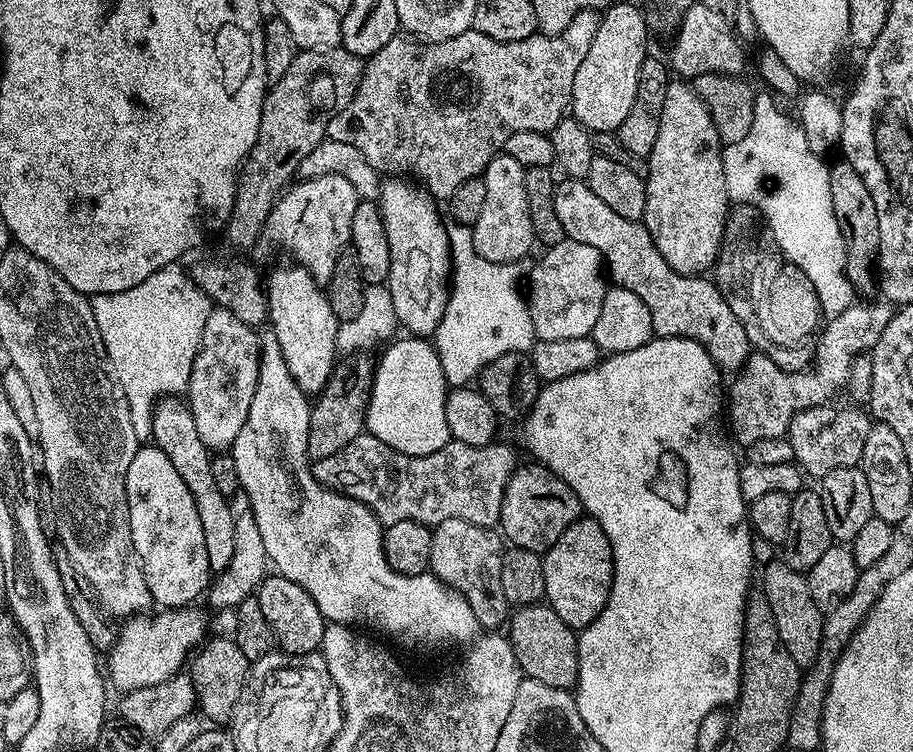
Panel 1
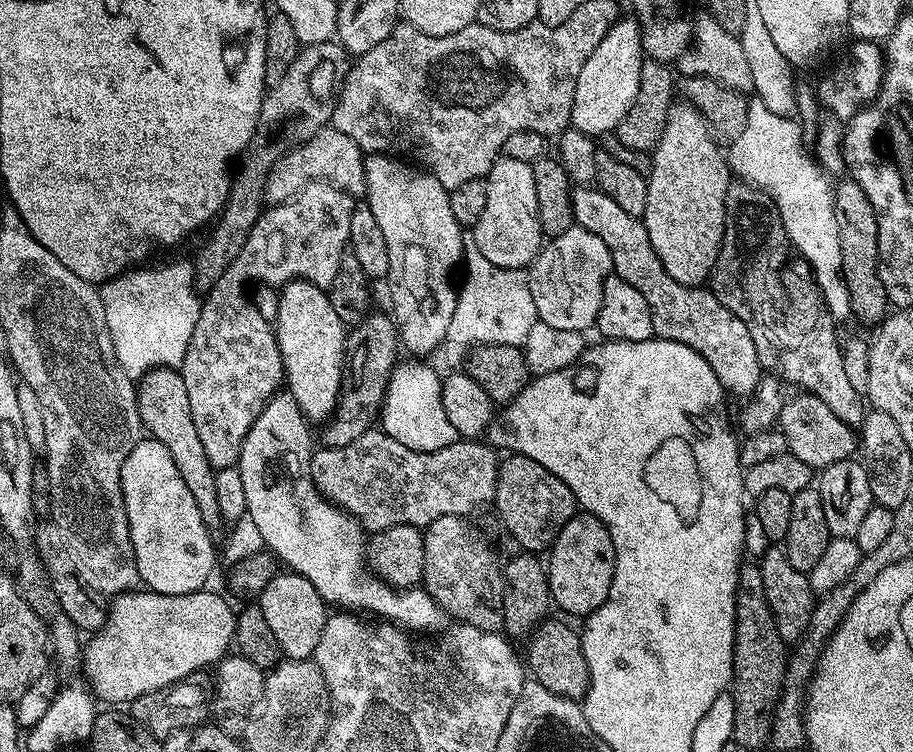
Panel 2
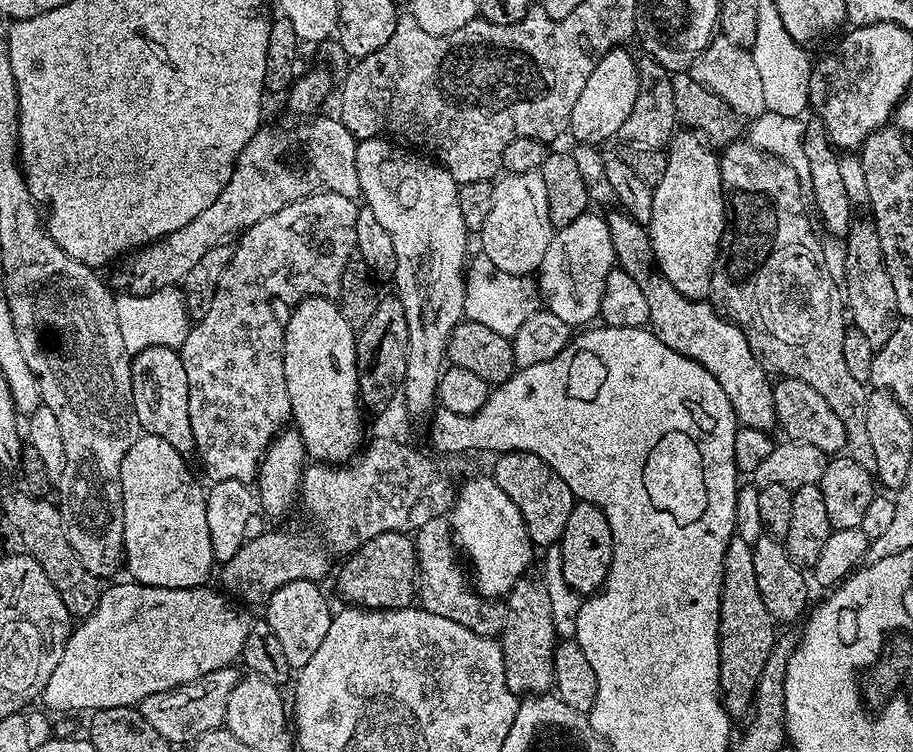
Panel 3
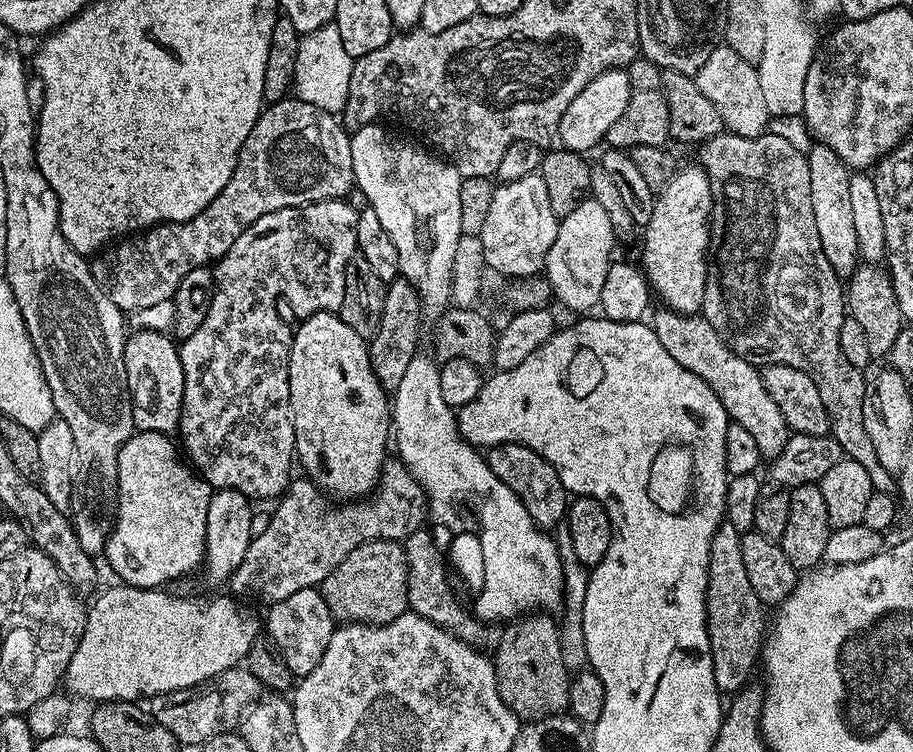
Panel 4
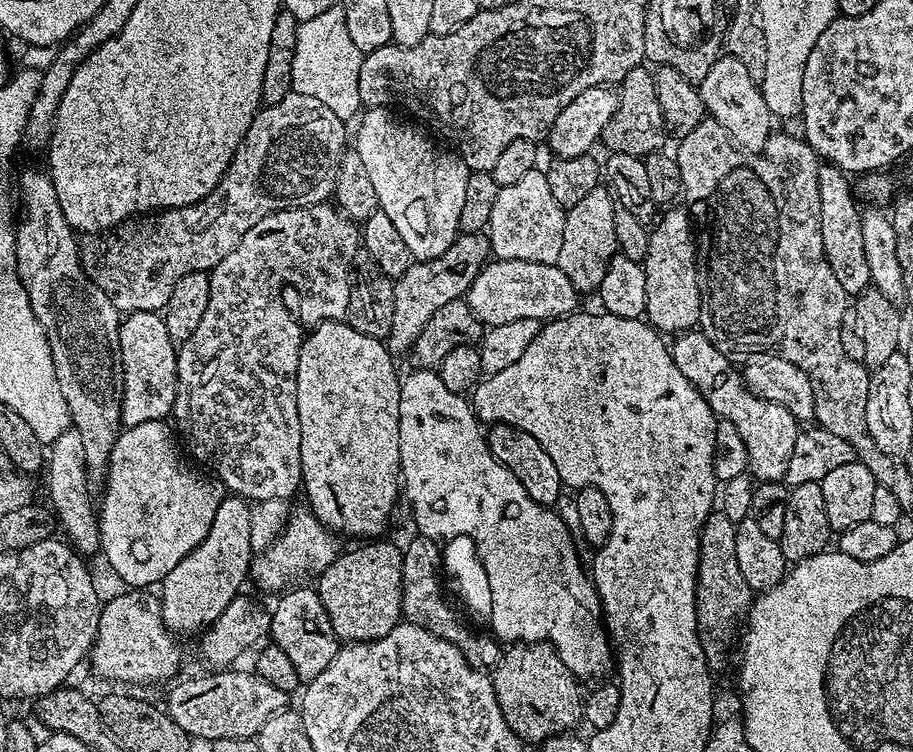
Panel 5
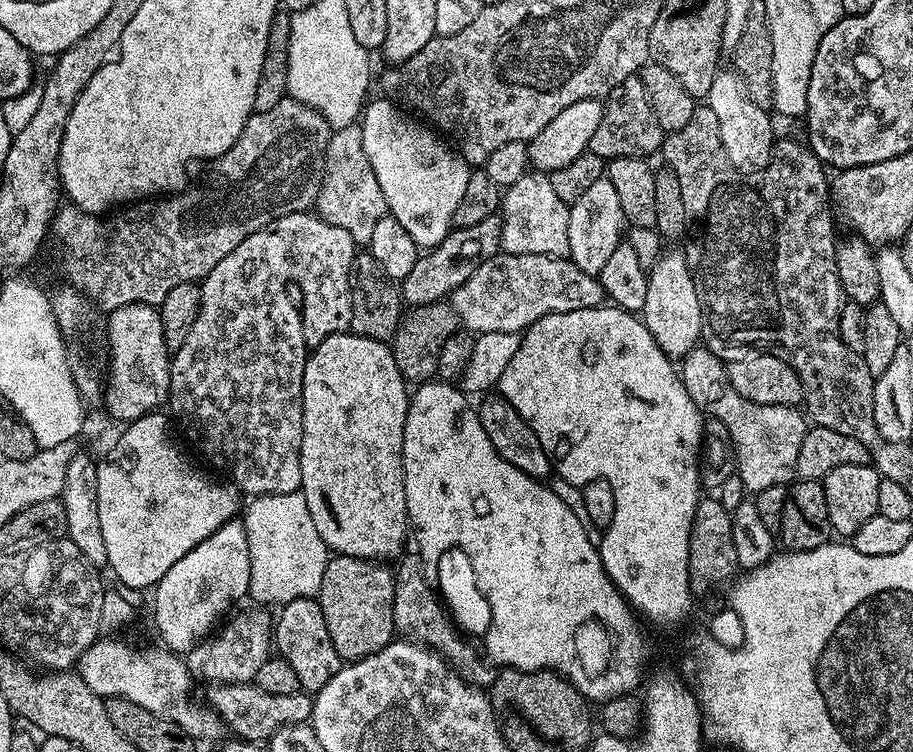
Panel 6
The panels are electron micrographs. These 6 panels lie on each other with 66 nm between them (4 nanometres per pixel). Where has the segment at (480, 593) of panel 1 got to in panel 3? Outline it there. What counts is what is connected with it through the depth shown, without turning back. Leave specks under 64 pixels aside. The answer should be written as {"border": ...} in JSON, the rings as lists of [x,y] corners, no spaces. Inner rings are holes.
{"border":[[[444,516],[430,518],[414,533],[416,542],[416,571],[418,573],[418,604],[430,614],[450,618],[466,630],[474,630],[479,636],[499,637],[506,626],[507,603],[496,598],[485,598],[464,577],[460,569],[460,560],[456,557],[457,545],[451,523]],[[453,544],[453,545],[452,545]]]}

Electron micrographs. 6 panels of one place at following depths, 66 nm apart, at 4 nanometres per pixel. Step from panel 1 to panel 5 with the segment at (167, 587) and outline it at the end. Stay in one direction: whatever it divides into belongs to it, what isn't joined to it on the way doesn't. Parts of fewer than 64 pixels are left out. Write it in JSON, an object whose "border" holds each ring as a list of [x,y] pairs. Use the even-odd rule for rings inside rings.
{"border":[[[163,420],[124,428],[117,436],[102,485],[104,497],[98,500],[100,552],[133,589],[159,585],[206,538],[226,489],[221,480],[195,470],[200,471],[182,455],[173,429]]]}

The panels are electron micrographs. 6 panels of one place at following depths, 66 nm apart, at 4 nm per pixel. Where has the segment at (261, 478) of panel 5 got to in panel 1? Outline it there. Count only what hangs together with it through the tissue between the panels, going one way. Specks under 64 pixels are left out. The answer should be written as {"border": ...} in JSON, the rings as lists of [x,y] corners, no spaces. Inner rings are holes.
{"border":[[[322,174],[309,180],[297,179],[277,199],[264,223],[264,236],[280,248],[292,252],[299,267],[306,269],[316,280],[326,282],[334,274],[338,258],[349,247],[354,226],[354,210],[361,198],[356,187],[338,174]],[[213,307],[210,318],[206,318],[206,330],[202,330],[202,342],[194,358],[194,370],[190,370],[186,393],[194,426],[198,426],[198,438],[202,438],[209,450],[231,449],[234,438],[238,438],[238,430],[242,430],[242,422],[246,422],[246,414],[250,414],[259,369],[260,336],[257,329],[241,320],[229,307]]]}

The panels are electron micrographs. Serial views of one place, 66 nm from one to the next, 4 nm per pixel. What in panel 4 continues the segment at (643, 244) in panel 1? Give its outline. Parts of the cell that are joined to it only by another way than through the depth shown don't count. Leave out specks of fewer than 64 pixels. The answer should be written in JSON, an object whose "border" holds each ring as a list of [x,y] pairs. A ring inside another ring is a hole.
{"border":[[[663,306],[657,308],[657,312],[655,309],[651,313],[650,326],[658,334],[658,342],[662,342],[662,346],[666,346],[670,358],[674,358],[674,362],[678,362],[678,366],[698,374],[698,378],[702,378],[702,382],[706,382],[710,386],[710,390],[714,390],[714,394],[718,394],[722,406],[728,412],[729,421],[743,426],[749,434],[757,439],[761,457],[768,462],[775,460],[778,454],[782,454],[782,450],[786,446],[790,429],[786,418],[782,418],[782,410],[778,410],[778,402],[774,402],[774,398],[770,398],[770,394],[766,390],[761,369],[759,367],[756,369],[757,365],[749,357],[740,355],[725,340],[721,332],[714,330],[714,326],[710,326],[710,322],[703,314],[687,316],[681,312],[673,312],[671,308]]]}

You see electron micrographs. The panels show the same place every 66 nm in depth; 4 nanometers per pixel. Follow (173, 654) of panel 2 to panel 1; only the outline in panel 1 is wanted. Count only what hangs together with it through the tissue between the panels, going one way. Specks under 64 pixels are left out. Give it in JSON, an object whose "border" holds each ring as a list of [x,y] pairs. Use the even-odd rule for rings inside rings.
{"border":[[[196,606],[161,609],[157,613],[150,617],[148,614],[129,617],[121,625],[115,645],[109,649],[106,670],[112,674],[111,687],[120,688],[121,693],[133,692],[142,686],[158,686],[158,682],[172,679],[207,637],[206,618]]]}

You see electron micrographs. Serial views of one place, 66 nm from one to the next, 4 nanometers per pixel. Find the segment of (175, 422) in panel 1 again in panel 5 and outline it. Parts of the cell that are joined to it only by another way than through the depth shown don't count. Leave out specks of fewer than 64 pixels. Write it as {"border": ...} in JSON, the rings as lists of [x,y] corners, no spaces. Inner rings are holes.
{"border":[[[130,312],[120,322],[120,357],[124,367],[124,391],[120,398],[120,423],[124,428],[130,426],[142,426],[142,422],[154,422],[155,420],[167,421],[172,414],[174,406],[174,394],[176,393],[176,354],[178,345],[172,340],[170,330],[166,330],[166,322],[160,312]]]}

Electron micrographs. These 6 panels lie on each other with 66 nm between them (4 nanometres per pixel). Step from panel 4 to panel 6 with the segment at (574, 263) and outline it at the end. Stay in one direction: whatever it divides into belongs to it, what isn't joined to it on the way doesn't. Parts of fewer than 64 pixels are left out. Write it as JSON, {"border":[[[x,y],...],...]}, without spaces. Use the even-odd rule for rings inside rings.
{"border":[[[601,178],[569,207],[568,256],[576,263],[578,270],[586,270],[591,276],[599,277],[602,266],[606,266],[610,254],[614,254],[614,246],[622,243],[625,232],[626,221],[622,202],[618,202],[618,190],[614,182]]]}

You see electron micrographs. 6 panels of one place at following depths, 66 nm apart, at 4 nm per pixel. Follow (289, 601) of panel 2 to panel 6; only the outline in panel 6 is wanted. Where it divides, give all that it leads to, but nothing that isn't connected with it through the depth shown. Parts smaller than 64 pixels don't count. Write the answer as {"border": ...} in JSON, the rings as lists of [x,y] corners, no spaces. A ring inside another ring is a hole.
{"border":[[[302,597],[292,600],[279,609],[280,617],[274,620],[274,648],[278,655],[298,674],[301,689],[315,694],[341,668],[342,661],[334,642],[330,642],[330,630],[322,618],[320,601],[316,598]]]}

